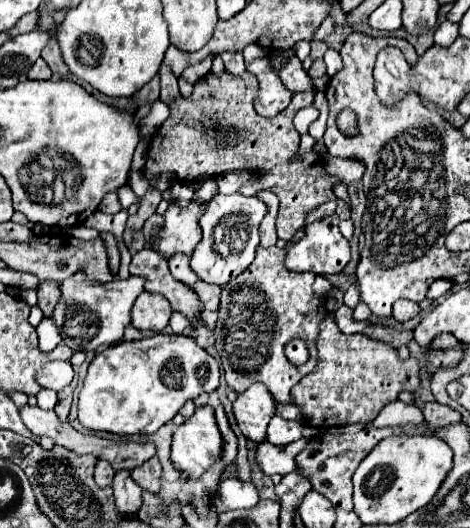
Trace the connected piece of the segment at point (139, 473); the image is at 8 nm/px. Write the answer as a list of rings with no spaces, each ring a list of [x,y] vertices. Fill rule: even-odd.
[[[151,457],[141,469],[131,471],[135,483],[151,493],[159,491],[159,479],[161,479],[161,463],[157,457]]]

